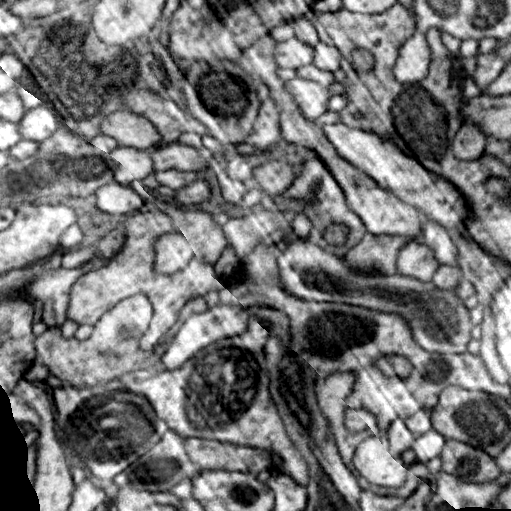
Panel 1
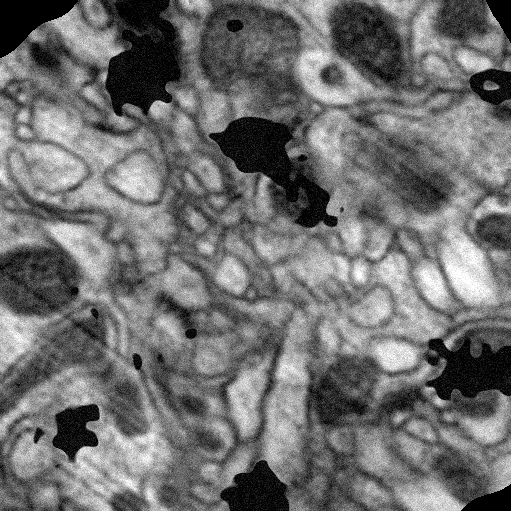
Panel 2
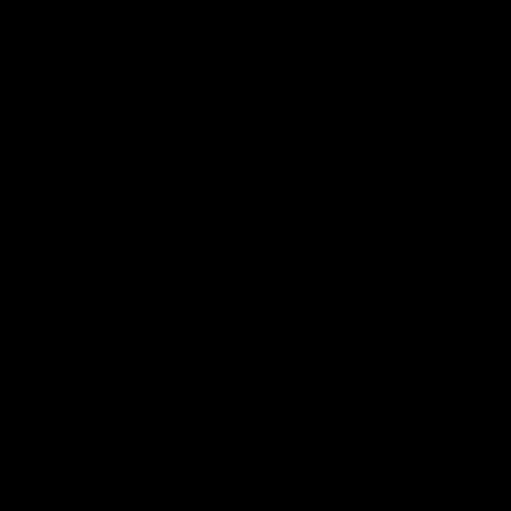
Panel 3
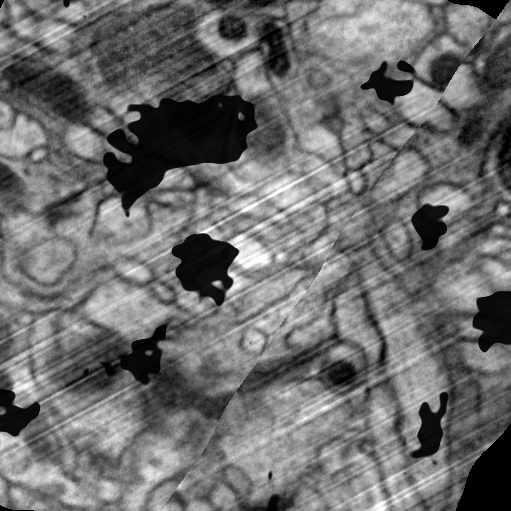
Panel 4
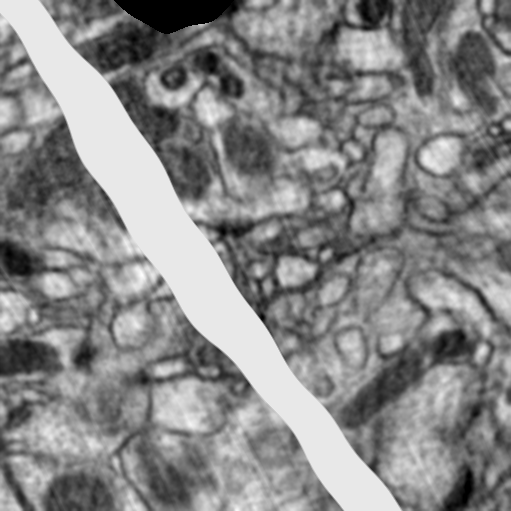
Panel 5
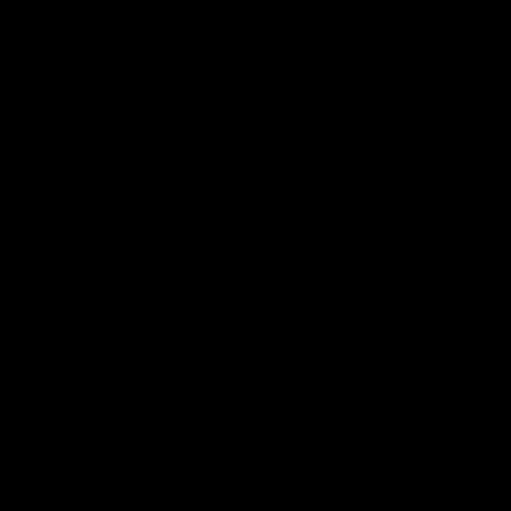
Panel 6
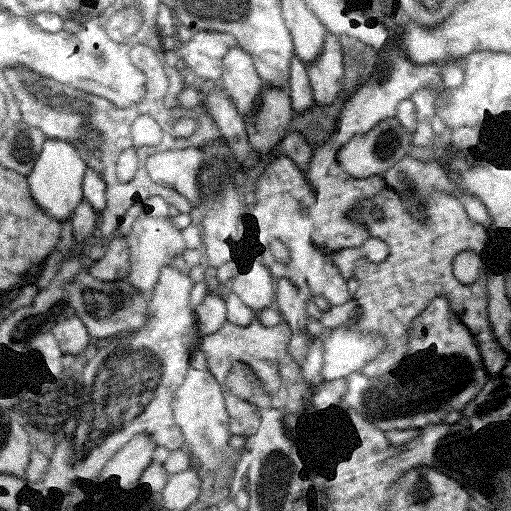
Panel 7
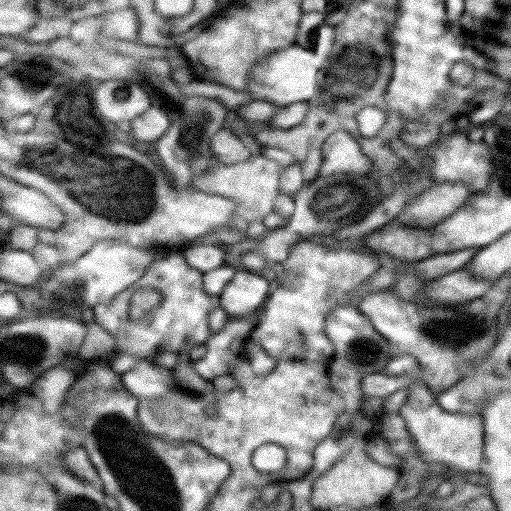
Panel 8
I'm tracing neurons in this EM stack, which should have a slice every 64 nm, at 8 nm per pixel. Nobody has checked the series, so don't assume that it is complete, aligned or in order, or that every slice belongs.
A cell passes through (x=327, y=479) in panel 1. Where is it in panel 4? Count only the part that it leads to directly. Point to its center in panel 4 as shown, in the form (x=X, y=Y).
(x=186, y=408)

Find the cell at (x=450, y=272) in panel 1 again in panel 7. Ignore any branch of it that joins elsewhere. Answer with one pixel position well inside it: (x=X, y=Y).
(x=406, y=112)

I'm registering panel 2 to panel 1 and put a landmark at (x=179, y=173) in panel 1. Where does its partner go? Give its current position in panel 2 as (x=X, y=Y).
(x=200, y=189)

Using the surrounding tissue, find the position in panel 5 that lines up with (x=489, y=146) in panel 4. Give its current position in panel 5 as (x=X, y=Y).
(x=446, y=86)

